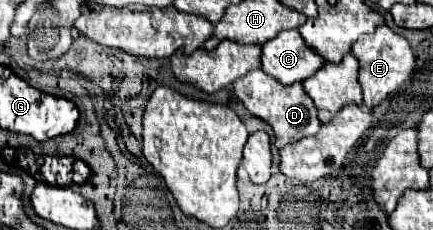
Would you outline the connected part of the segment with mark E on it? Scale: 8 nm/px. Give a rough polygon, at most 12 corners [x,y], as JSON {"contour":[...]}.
{"contour":[[389,26],[361,36],[365,106],[381,104],[413,76],[411,44]]}

